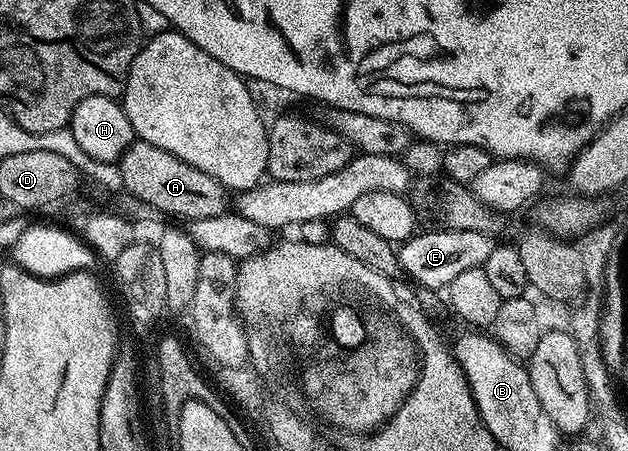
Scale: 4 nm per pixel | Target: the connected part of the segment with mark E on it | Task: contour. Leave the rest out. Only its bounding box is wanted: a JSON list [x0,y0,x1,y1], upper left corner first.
[397,230,496,290]

